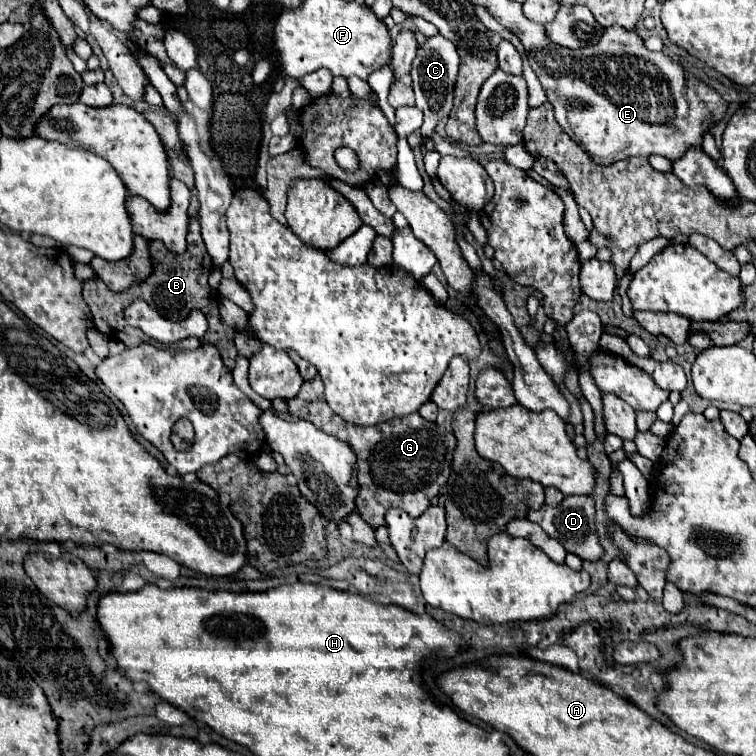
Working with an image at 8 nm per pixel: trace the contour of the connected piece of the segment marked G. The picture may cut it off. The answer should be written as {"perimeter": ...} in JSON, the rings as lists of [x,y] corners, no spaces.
{"perimeter":[[[316,375],[312,381],[306,381],[300,395],[288,401],[288,407],[294,417],[306,419],[324,433],[332,433],[334,437],[354,447],[358,455],[360,483],[360,495],[356,497],[356,505],[362,519],[372,527],[386,525],[384,515],[390,507],[400,507],[410,517],[420,517],[430,507],[430,499],[440,493],[440,489],[450,477],[456,437],[448,429],[422,419],[418,413],[372,427],[350,425],[328,407],[320,375]]]}

